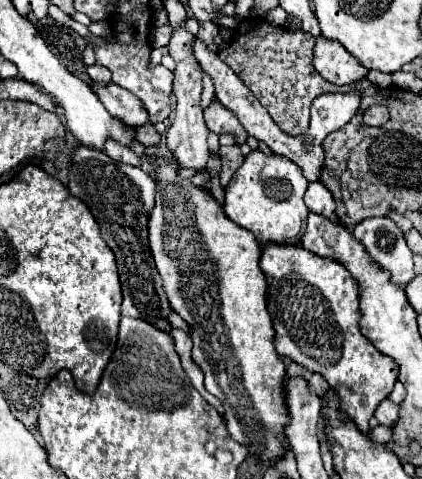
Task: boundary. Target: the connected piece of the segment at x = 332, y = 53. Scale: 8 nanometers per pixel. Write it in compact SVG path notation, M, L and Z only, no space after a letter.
M324 37L316 39L314 67L326 81L334 85L358 83L368 75L368 69L360 65L360 61L346 49L342 49L338 41L324 41Z

